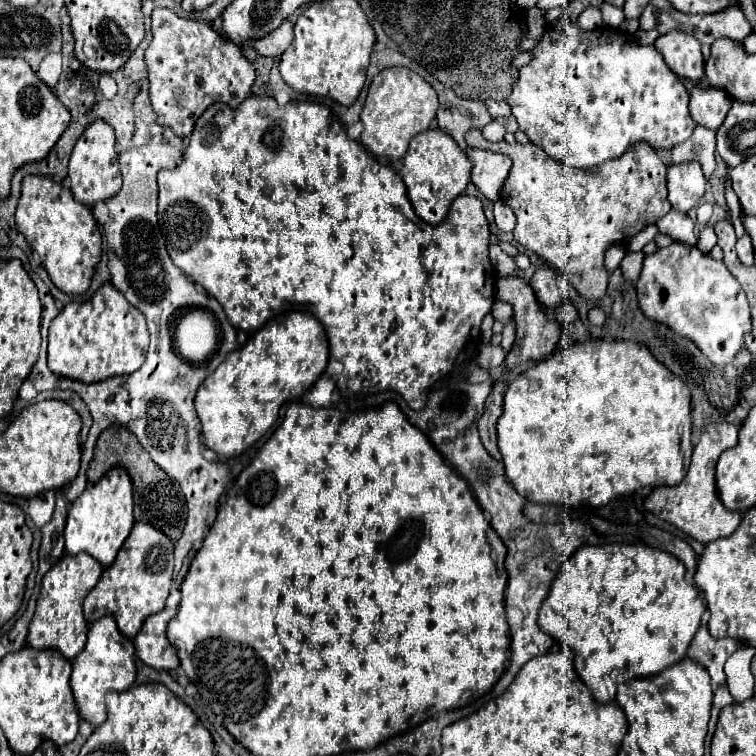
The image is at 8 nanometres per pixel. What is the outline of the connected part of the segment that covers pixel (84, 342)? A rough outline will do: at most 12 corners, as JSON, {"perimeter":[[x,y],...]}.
{"perimeter":[[107,282],[51,322],[53,374],[97,382],[145,362],[143,314]]}

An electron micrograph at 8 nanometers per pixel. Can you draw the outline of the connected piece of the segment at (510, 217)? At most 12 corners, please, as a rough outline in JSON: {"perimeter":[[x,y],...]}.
{"perimeter":[[501,200],[495,202],[495,224],[513,232],[515,214]]}

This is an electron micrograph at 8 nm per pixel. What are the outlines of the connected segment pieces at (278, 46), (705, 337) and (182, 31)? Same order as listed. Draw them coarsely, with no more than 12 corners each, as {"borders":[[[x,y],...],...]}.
{"borders":[[[285,20],[269,36],[253,42],[257,54],[279,58],[293,42],[293,24]],[[675,242],[645,256],[647,318],[717,366],[751,332],[723,262]],[[151,12],[149,98],[187,138],[215,102],[255,82],[241,48],[205,20]]]}

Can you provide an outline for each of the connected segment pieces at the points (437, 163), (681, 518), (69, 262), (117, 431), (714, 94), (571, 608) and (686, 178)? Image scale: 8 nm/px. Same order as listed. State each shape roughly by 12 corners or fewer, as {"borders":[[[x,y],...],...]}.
{"borders":[[[439,128],[417,134],[401,168],[415,214],[439,224],[471,164]],[[709,424],[687,476],[657,486],[647,510],[707,544],[741,514],[717,494],[715,464],[737,444],[735,424]],[[25,176],[17,230],[51,282],[83,294],[101,260],[91,210]],[[113,424],[97,440],[87,480],[121,466],[135,520],[177,540],[187,504],[179,484]],[[693,88],[695,124],[717,130],[731,110],[731,96],[717,88]],[[583,546],[539,608],[599,704],[683,660],[705,606],[673,554]],[[695,160],[667,166],[667,198],[679,212],[699,204],[707,180]]]}

